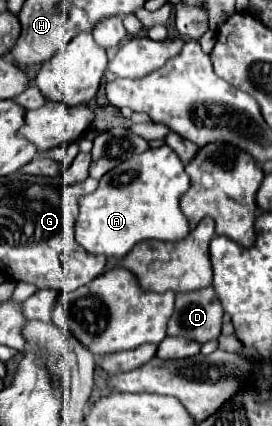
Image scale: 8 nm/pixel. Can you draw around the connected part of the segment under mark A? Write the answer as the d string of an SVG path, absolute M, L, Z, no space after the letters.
M169 146L149 148L109 170L95 192L79 198L75 238L89 254L125 258L141 240L183 240L189 222L181 214L179 202L189 190L189 176L183 162Z

